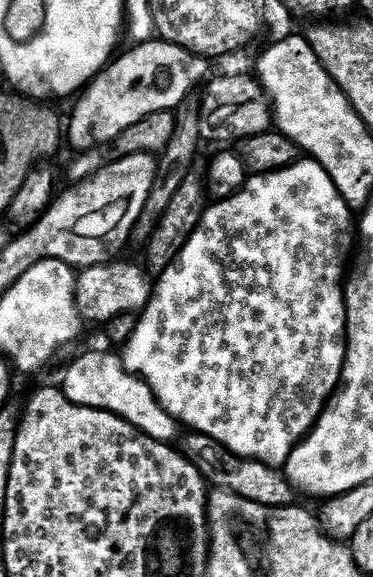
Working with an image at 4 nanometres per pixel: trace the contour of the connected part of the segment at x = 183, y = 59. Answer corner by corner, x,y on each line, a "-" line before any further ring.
151,39
143,41
135,45
134,49
126,54
113,59
108,66
104,68
94,78
87,87
84,97
78,104
70,122
70,128
67,127
70,134
70,140
75,151
83,152
97,147
96,138
100,138
104,142
114,142
118,135
130,128
133,124
138,124
146,116
152,115
154,112
176,110
179,109
186,96
208,72
209,61
203,55
197,54
195,51
186,50
181,46
174,45
172,42
166,42
159,39

